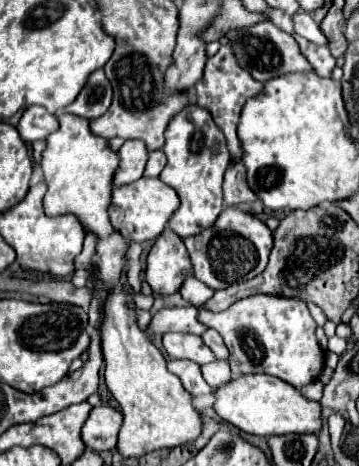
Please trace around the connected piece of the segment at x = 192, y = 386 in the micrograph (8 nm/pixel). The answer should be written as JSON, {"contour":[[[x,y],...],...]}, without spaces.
{"contour":[[[168,360],[168,370],[182,380],[184,388],[192,396],[200,396],[200,394],[212,392],[212,388],[204,382],[202,372],[200,372],[200,366],[196,362],[188,362],[188,360]]]}

